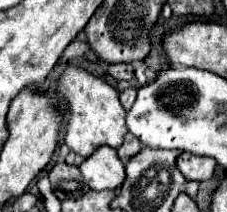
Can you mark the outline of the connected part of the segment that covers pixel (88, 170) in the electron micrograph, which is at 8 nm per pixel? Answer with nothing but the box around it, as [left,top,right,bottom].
[79,146,125,190]

